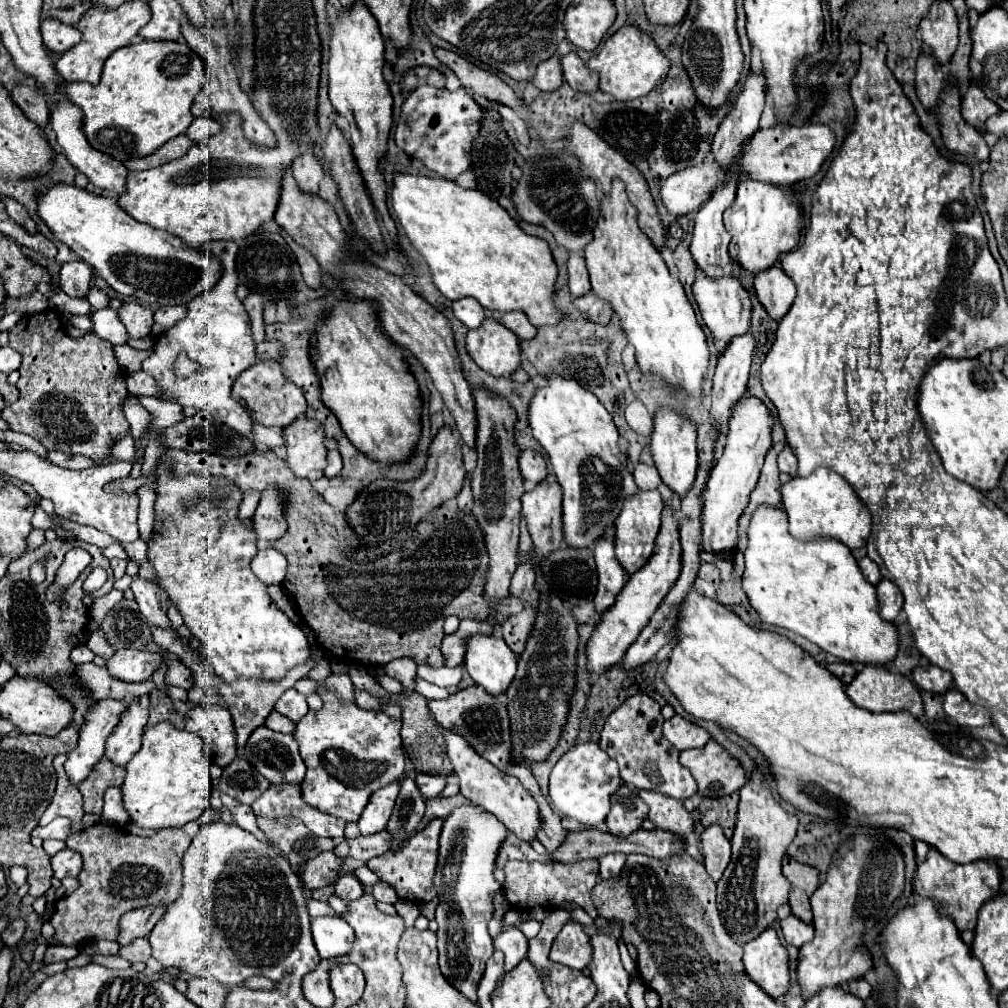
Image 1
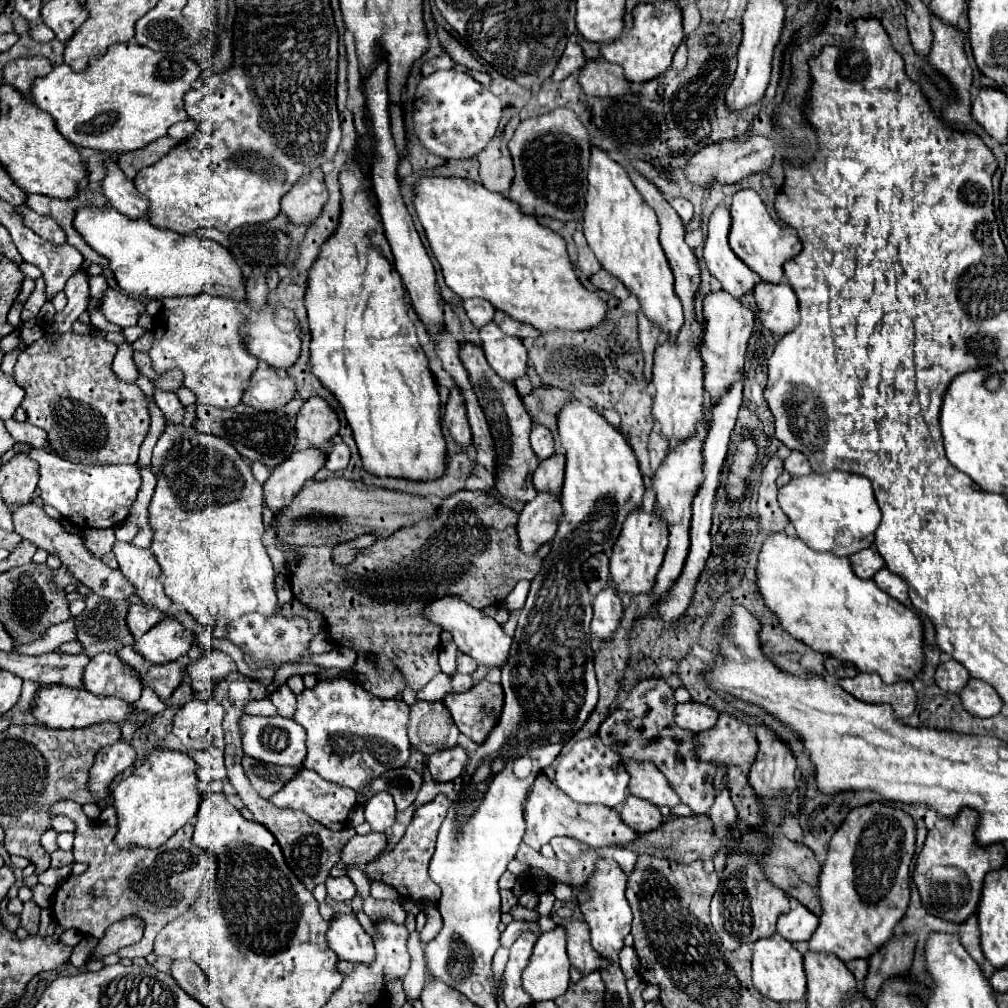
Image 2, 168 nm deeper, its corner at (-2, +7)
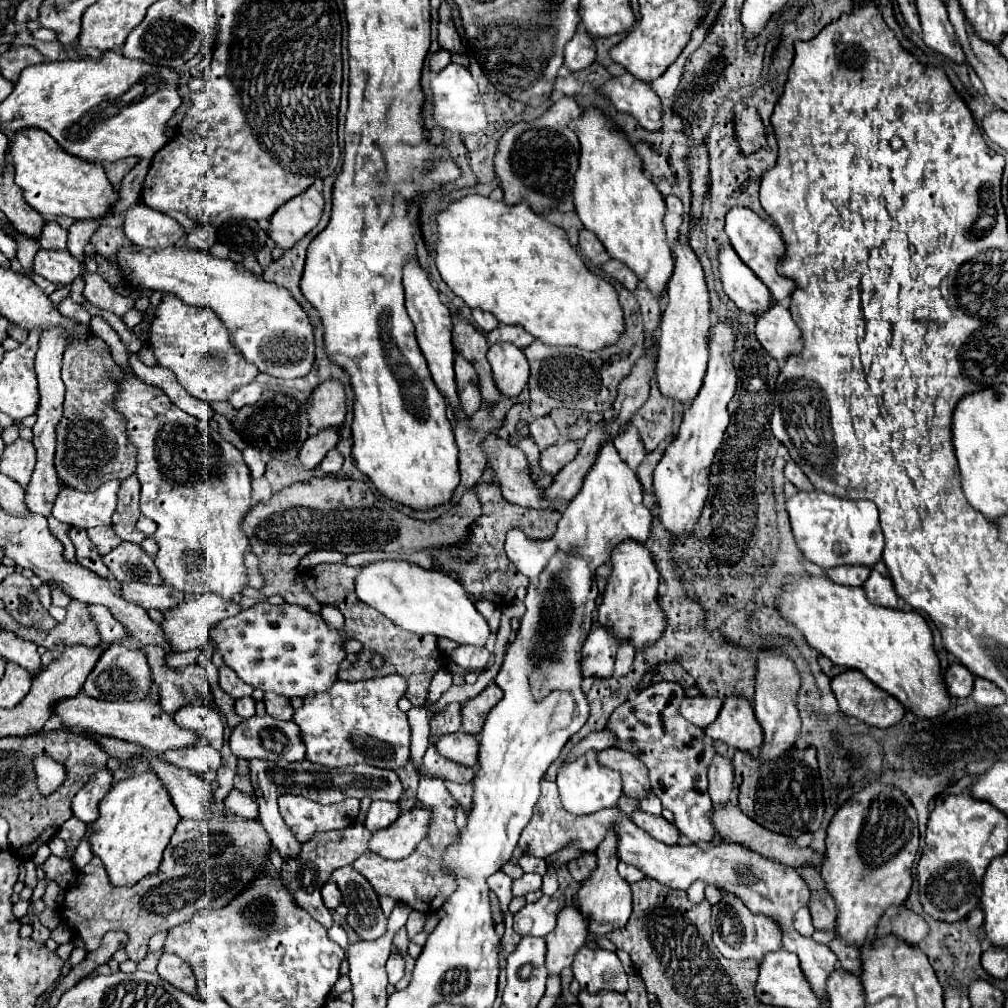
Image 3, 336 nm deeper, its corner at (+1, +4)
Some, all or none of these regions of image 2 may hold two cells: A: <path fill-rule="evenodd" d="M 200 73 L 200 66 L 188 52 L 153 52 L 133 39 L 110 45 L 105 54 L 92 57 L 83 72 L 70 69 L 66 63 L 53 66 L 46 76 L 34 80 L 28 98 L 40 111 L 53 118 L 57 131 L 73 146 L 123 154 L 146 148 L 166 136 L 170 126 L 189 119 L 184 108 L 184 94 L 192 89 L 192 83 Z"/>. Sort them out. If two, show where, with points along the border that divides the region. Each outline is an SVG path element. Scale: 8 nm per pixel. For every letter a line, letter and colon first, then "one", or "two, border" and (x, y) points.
A: one

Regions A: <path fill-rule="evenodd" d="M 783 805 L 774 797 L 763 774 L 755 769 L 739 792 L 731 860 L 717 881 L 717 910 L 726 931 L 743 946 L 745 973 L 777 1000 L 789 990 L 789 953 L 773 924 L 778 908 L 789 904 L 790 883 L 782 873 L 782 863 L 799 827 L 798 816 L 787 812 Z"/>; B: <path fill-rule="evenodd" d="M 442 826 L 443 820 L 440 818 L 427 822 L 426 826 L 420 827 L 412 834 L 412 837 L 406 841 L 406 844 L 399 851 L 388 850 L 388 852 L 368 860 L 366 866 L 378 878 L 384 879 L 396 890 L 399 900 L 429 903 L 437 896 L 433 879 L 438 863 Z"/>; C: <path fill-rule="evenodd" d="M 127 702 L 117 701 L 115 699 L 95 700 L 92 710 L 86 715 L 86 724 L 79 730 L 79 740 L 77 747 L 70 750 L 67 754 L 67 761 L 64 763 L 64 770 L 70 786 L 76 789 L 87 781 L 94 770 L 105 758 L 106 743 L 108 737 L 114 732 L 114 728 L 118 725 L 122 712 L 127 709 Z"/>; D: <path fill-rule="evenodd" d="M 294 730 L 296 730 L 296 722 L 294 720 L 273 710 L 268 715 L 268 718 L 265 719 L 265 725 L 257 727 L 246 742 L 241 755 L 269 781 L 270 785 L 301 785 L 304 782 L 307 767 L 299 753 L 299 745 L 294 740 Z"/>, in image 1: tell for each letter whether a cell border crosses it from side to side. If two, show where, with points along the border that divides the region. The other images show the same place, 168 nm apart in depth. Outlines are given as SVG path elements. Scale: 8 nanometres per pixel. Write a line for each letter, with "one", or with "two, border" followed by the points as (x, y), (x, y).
A: two, border (772, 926), (763, 929), (742, 945)
B: one
C: one
D: two, border (264, 725), (270, 729), (293, 735)

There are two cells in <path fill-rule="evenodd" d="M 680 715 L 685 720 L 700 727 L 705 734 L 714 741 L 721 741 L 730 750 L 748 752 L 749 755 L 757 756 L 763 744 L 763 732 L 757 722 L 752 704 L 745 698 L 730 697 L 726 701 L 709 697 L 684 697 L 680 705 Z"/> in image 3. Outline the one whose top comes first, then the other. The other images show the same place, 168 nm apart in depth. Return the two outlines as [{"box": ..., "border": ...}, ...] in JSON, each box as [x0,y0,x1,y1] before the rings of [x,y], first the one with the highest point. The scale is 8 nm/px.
[{"box":[680,697,724,730],"border":[[[684,697],[680,705],[680,715],[704,730],[717,719],[723,703],[724,701],[717,698]]]},{"box":[704,698,764,756],"border":[[[745,698],[726,699],[717,719],[704,731],[730,750],[745,751],[752,756],[757,756],[764,740],[752,704]]]}]

